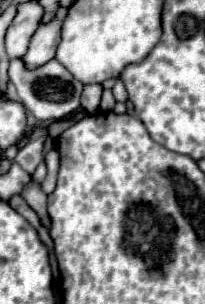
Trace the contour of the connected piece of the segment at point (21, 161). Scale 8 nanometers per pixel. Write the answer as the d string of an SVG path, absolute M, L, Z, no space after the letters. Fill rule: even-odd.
M38 127L30 139L30 143L18 151L16 155L16 163L26 171L26 173L34 173L34 169L38 167L38 163L42 161L42 145L44 145L44 139L48 137L46 129L44 127Z

